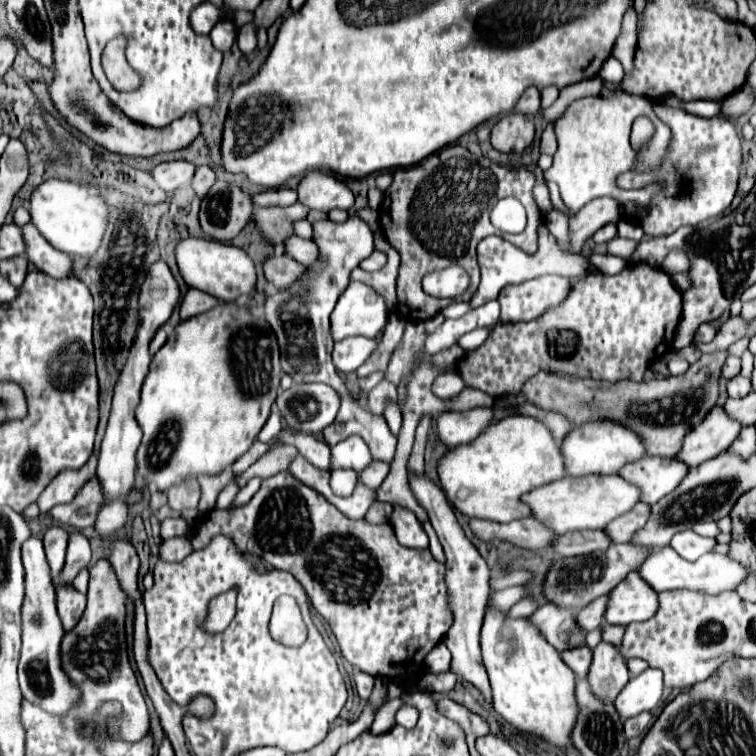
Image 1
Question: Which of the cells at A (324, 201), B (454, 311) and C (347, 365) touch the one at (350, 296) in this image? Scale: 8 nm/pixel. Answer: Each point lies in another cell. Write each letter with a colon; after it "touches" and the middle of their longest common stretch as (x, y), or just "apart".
A: apart
B: apart
C: touches (357, 335)

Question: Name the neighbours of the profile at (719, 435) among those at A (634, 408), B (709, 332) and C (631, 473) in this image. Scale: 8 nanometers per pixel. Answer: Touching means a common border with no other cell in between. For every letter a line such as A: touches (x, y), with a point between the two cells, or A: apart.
A: touches (692, 428)
B: apart
C: touches (682, 461)

